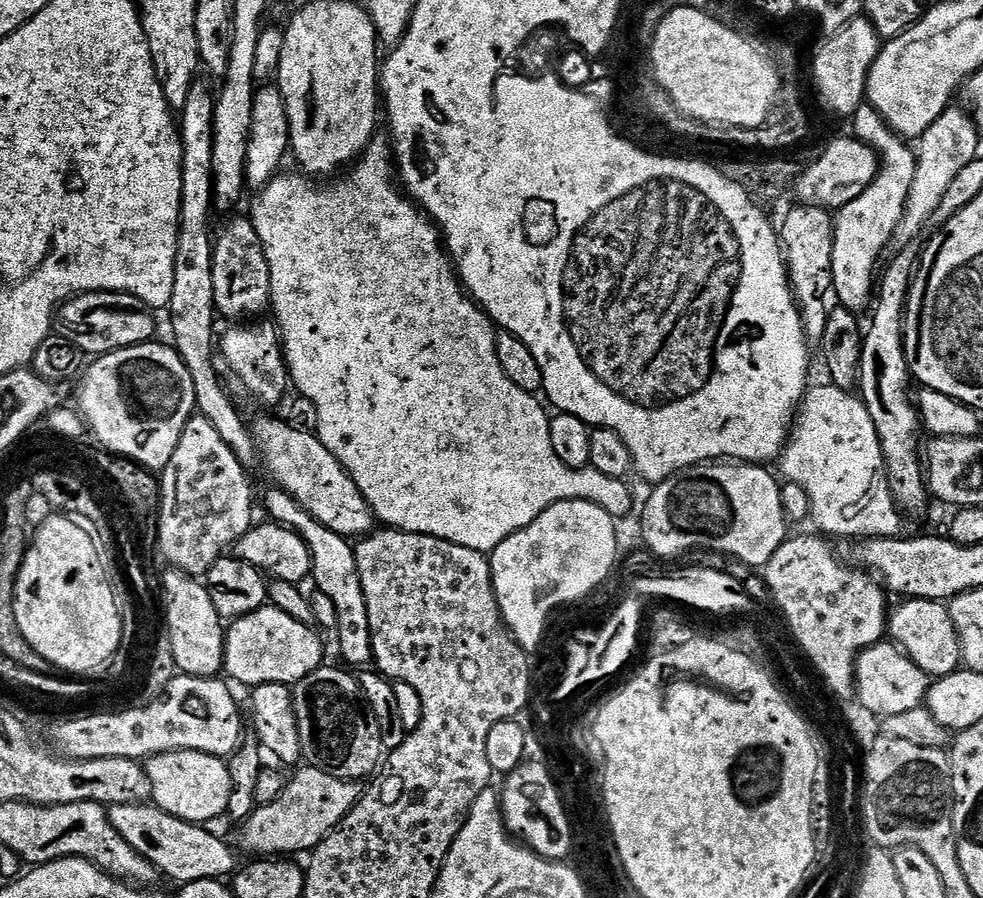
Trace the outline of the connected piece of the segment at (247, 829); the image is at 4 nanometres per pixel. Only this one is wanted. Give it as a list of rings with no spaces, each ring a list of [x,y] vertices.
[[[301,767],[296,777],[284,785],[282,794],[269,804],[256,806],[242,821],[240,844],[256,858],[284,858],[288,852],[311,853],[360,800],[359,783],[334,778],[317,768]]]

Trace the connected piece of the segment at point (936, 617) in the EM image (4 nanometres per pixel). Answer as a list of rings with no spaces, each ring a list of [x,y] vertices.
[[[911,598],[905,599],[901,604],[904,604],[901,608],[893,607],[888,617],[887,635],[896,647],[930,678],[948,676],[957,671],[962,664],[960,635],[956,633],[949,605],[934,600]]]

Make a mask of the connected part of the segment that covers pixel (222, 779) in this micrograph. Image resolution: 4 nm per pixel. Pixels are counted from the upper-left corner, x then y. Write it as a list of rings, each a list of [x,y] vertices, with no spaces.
[[[194,750],[163,752],[146,761],[151,803],[191,824],[207,825],[228,810],[231,794],[231,776],[227,763],[221,757]]]

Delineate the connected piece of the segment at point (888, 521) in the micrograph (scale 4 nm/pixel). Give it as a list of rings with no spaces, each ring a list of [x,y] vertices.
[[[831,382],[807,389],[804,403],[798,409],[798,427],[784,445],[784,451],[778,457],[779,464],[779,475],[787,483],[797,484],[802,486],[802,490],[806,490],[812,511],[811,523],[816,523],[821,528],[817,528],[821,533],[829,537],[856,536],[855,538],[896,538],[901,535],[901,509],[888,485],[888,471],[884,468],[884,455],[878,430],[874,430],[874,418],[870,418],[870,410],[866,410],[859,395],[853,394],[849,389],[837,388]]]

